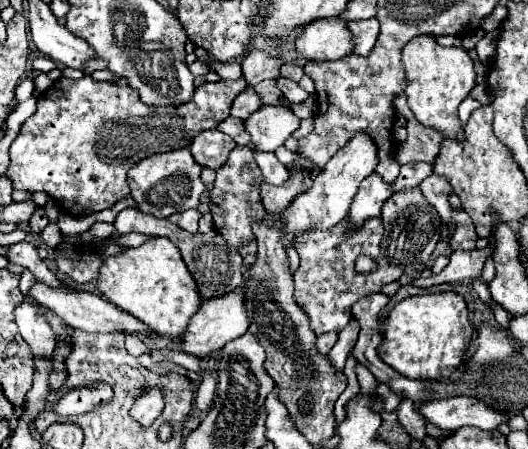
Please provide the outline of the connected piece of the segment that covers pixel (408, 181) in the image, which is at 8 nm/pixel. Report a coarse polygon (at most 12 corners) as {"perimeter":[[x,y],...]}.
{"perimeter":[[426,162],[400,166],[394,192],[418,186],[432,166]]}

